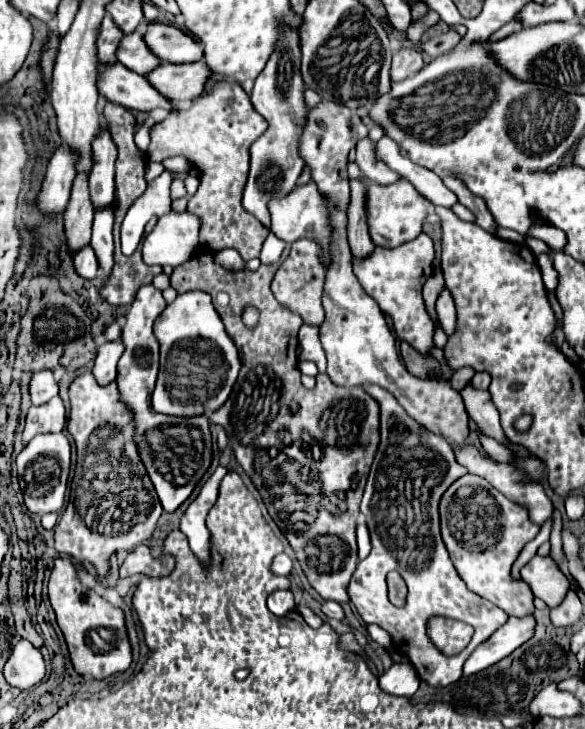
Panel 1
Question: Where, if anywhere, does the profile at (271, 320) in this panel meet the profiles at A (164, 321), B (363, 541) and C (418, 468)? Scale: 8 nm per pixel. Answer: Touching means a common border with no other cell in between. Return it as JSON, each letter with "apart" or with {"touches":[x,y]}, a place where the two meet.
{"A":{"touches":[238,354]},"B":{"touches":[356,539]},"C":{"touches":[378,446]}}

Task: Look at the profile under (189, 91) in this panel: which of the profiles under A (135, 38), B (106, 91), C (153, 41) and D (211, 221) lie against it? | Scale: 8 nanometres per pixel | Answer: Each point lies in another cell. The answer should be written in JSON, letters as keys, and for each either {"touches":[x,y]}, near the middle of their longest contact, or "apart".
{"A":{"touches":[153,68]},"B":{"touches":[158,91]},"C":{"touches":[181,63]},"D":{"touches":[196,98]}}

